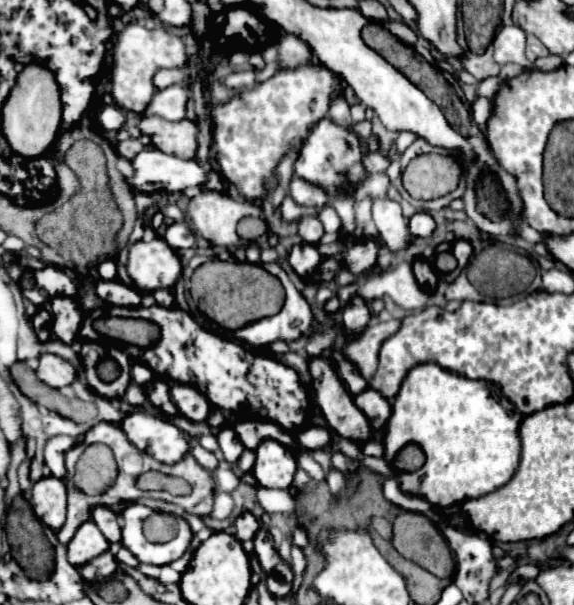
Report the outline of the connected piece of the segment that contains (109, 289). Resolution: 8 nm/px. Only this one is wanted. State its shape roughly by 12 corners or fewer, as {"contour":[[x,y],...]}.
{"contour":[[99,279],[95,291],[107,305],[141,305],[141,295],[119,281]]}

